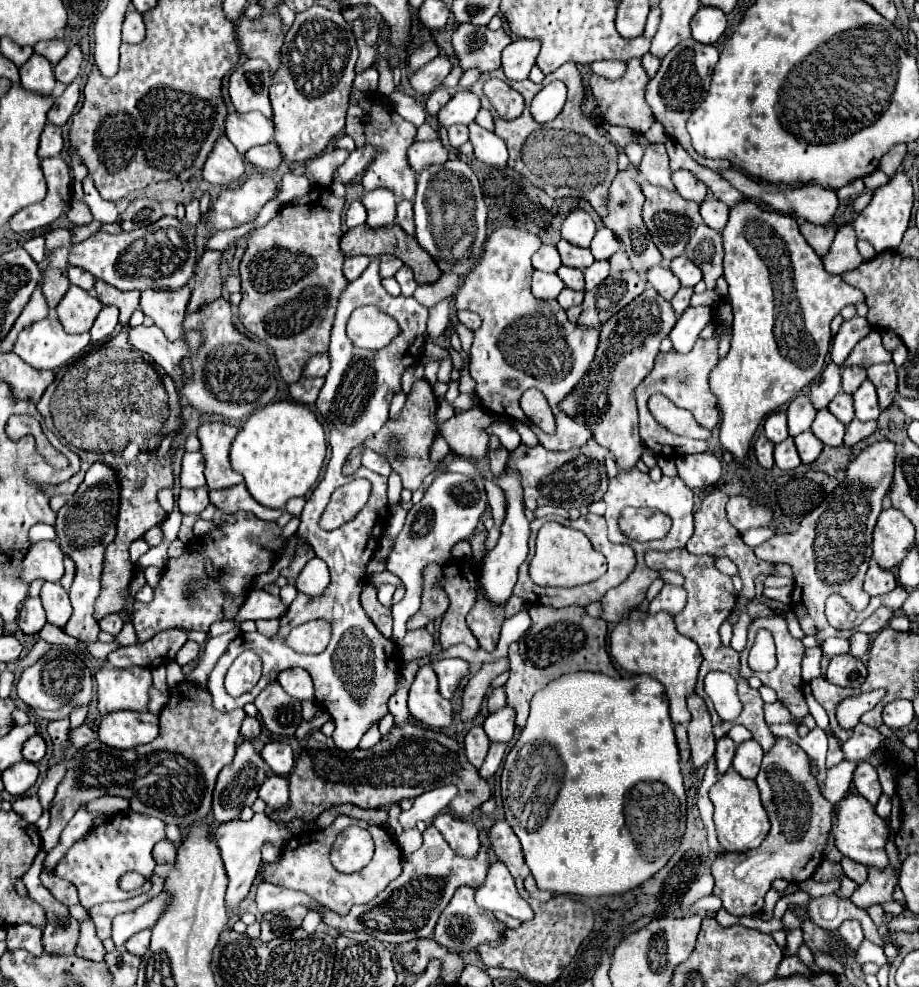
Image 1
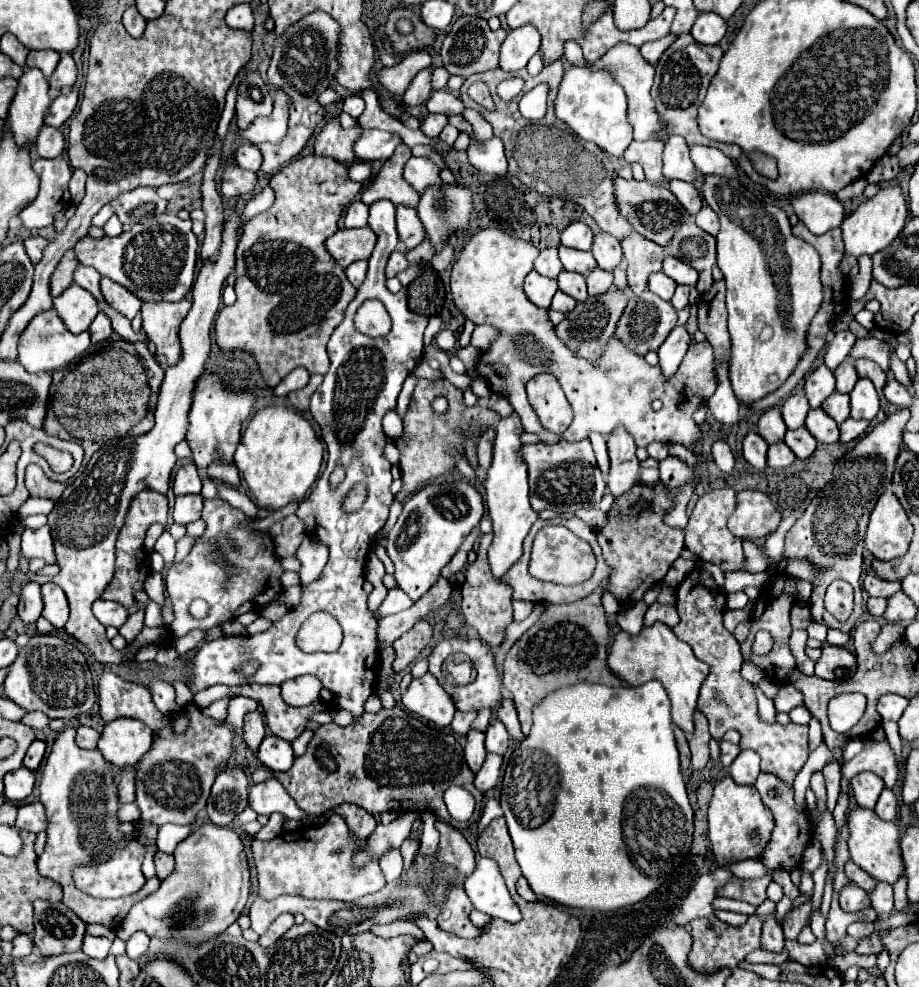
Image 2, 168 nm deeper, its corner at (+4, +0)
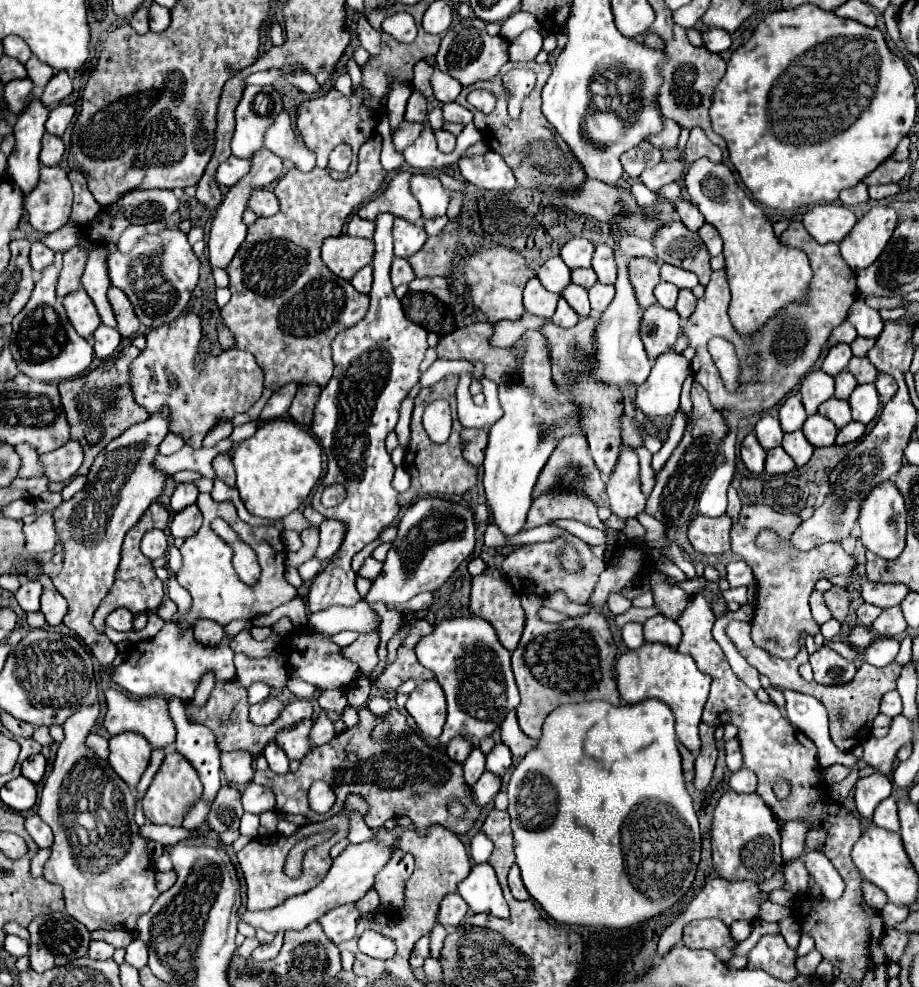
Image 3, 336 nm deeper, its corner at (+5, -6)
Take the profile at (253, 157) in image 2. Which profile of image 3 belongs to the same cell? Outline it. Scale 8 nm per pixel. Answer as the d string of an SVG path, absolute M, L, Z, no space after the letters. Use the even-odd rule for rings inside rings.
M230 155L224 163L220 163L220 167L218 167L218 171L216 171L216 183L218 183L218 185L232 187L232 185L238 183L248 171L250 171L250 161L248 161L248 159L238 159L238 157Z

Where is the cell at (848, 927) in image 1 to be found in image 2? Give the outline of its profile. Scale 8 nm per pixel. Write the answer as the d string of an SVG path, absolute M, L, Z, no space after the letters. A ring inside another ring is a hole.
M849 885L841 891L839 895L839 903L841 903L841 909L847 911L847 913L857 913L865 907L869 907L869 897L863 889L859 889L857 885Z

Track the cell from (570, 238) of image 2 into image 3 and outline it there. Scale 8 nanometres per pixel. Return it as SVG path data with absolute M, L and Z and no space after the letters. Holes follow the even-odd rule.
M570 239L562 247L560 257L570 269L578 269L578 267L590 267L592 253L594 253L594 245L588 239Z

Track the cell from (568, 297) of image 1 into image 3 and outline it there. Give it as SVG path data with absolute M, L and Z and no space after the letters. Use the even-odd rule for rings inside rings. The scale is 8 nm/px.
M558 299L558 309L552 317L552 323L556 323L558 327L574 327L578 321L580 317L576 315L576 311L564 299Z

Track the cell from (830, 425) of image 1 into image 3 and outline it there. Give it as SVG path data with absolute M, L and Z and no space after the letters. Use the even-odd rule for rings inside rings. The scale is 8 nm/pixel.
M820 413L810 415L802 427L806 439L814 445L814 447L828 447L834 445L834 439L838 435L838 429L832 421L828 421L828 417L822 417Z

